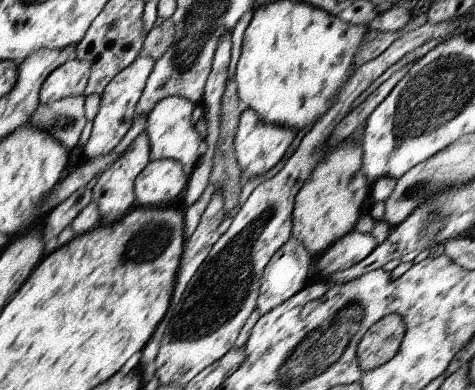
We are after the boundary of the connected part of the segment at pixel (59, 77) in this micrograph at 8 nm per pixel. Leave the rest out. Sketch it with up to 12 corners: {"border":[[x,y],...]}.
{"border":[[67,60],[47,76],[40,103],[83,96],[88,61]]}

